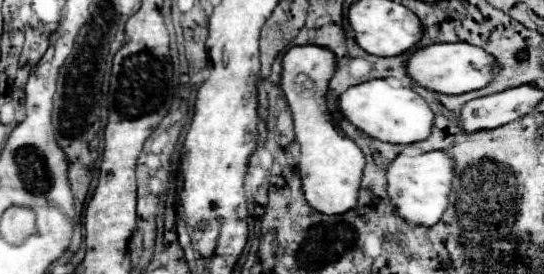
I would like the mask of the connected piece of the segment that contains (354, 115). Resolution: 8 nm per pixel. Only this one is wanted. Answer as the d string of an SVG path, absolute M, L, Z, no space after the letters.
M370 80L356 86L350 86L338 98L338 108L346 120L350 120L364 134L390 142L390 144L414 144L430 136L434 114L428 104L412 90L402 86L392 86L390 80Z

